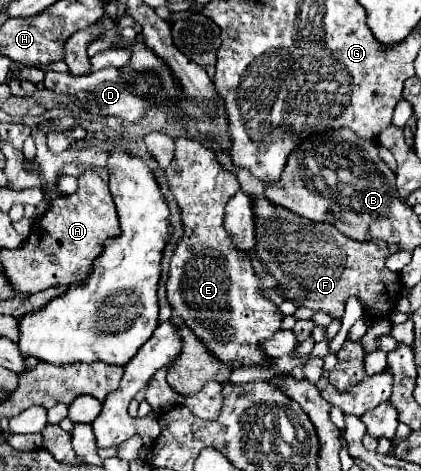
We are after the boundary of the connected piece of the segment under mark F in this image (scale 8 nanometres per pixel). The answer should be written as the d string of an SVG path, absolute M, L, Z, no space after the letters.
M253 194L253 200L253 210L257 210L257 244L253 256L261 260L265 270L279 282L279 290L287 300L311 310L323 310L333 320L343 318L345 302L351 296L361 300L367 320L379 320L393 314L397 306L397 278L399 298L403 280L401 274L395 274L385 266L385 260L399 252L397 246L389 246L387 242L351 240L335 226L309 222L283 206L275 206L263 194Z

